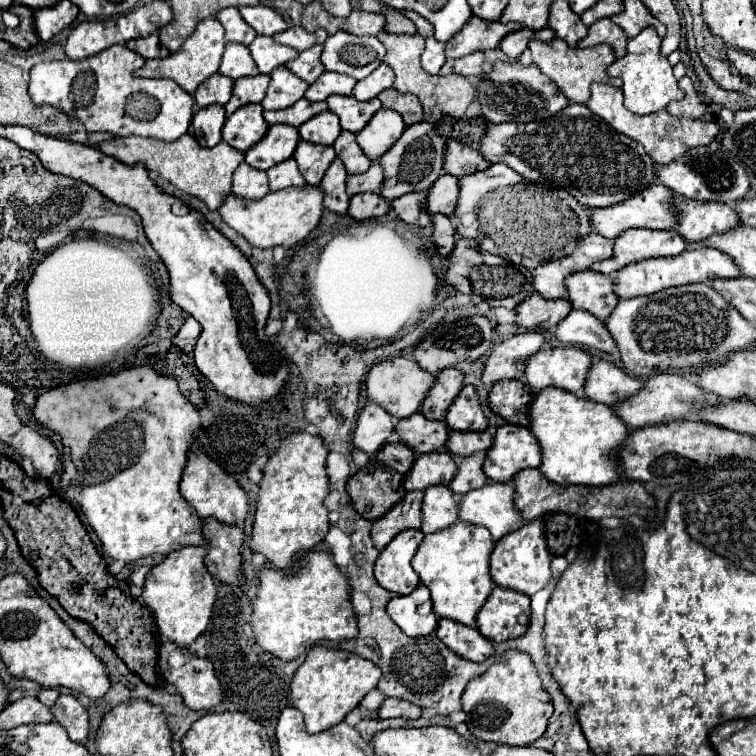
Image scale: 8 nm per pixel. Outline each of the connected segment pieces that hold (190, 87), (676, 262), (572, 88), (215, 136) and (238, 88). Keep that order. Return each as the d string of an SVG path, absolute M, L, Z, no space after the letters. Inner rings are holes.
M208 16L204 20L200 20L194 28L194 32L186 38L186 42L180 46L178 52L166 56L166 58L154 58L154 60L146 60L146 64L138 70L134 70L134 76L140 78L170 78L174 82L178 82L188 94L194 94L194 90L212 74L218 72L220 66L220 58L224 54L224 28L222 24L214 18Z
M700 248L700 250L680 252L678 256L672 258L652 258L652 260L640 260L636 264L628 264L628 268L614 274L614 286L618 298L636 298L678 284L694 284L694 282L708 282L714 278L736 278L736 276L740 276L740 270L736 270L736 264L732 264L728 256L716 252L714 248Z
M554 38L550 42L530 40L528 48L532 52L534 64L540 66L542 74L546 74L552 82L556 82L558 88L564 92L564 96L572 102L578 102L578 104L582 102L584 104L588 100L588 92L590 92L592 82L606 82L606 84L612 84L612 86L622 84L620 78L610 78L606 74L606 68L616 60L616 54L608 44L596 44L592 48L570 48L564 40Z
M212 104L208 108L202 108L194 114L192 124L188 134L198 140L200 146L204 148L212 148L222 140L222 126L224 126L226 114L224 114L224 106L220 104Z
M258 74L258 76L246 76L246 78L238 78L234 82L234 92L230 102L226 104L226 114L230 116L232 112L236 112L240 106L244 104L254 104L254 102L262 102L266 88L268 88L270 76L266 74Z

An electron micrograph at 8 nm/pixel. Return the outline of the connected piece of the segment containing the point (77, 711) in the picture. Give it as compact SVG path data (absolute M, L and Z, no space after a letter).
M60 694L54 706L50 708L50 712L54 714L54 720L66 728L68 736L74 742L82 742L88 736L88 730L90 730L88 714L86 714L86 708L76 700L76 696Z

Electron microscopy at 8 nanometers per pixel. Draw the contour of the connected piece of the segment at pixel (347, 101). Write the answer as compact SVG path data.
M328 96L328 108L340 118L340 126L348 132L360 132L366 122L382 108L378 98L372 98L368 102L360 102L354 96Z

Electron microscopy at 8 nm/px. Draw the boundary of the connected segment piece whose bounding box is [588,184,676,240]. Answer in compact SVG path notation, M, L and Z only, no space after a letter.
M652 184L648 188L644 188L642 192L632 194L630 198L606 206L606 208L588 208L590 212L590 220L592 220L592 228L594 232L598 232L604 238L616 238L620 232L628 230L628 228L650 228L650 230L674 230L676 220L670 208L672 200L672 192L668 192L668 188L664 188L662 184Z

